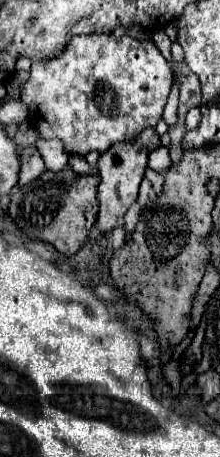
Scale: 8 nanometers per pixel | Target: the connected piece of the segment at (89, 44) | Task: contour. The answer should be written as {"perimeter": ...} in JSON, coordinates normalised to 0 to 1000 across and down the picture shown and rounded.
{"perimeter":[[[495,72],[495,77],[341,77],[268,125],[223,129],[223,133],[168,133],[168,138],[141,142],[141,164],[132,164],[132,173],[95,186],[95,221],[123,225],[123,234],[132,234],[132,265],[141,265],[141,274],[177,287],[186,300],[205,300],[205,304],[223,304],[223,300],[268,300],[277,309],[305,313],[295,326],[305,326],[314,335],[395,339],[395,335],[423,330],[423,326],[468,335],[468,330],[486,330],[514,313],[568,309],[568,304],[595,309],[595,304],[614,304],[659,278],[705,278],[714,265],[723,265],[732,252],[741,252],[741,234],[750,234],[750,225],[759,225],[759,208],[768,208],[768,195],[777,195],[777,182],[786,182],[777,147],[768,147],[768,138],[750,133],[750,125],[732,125],[732,116],[723,116],[723,107],[705,103],[695,90],[677,90],[677,85],[659,85],[659,90],[605,85],[595,77],[523,81],[514,72]]]}

